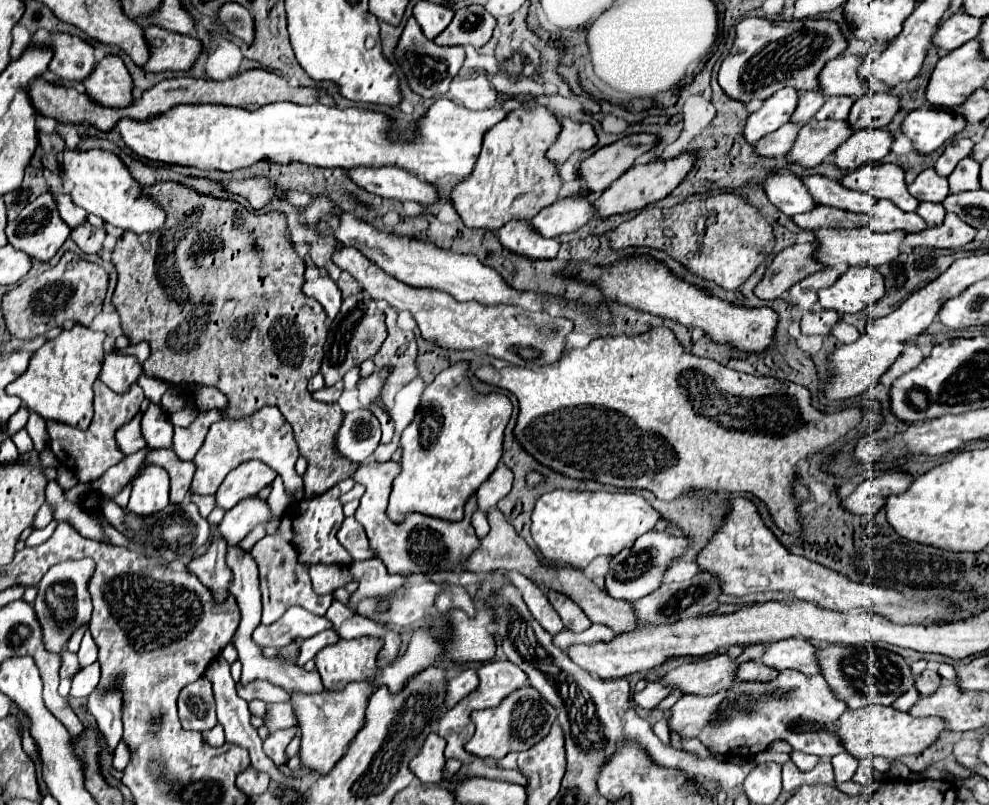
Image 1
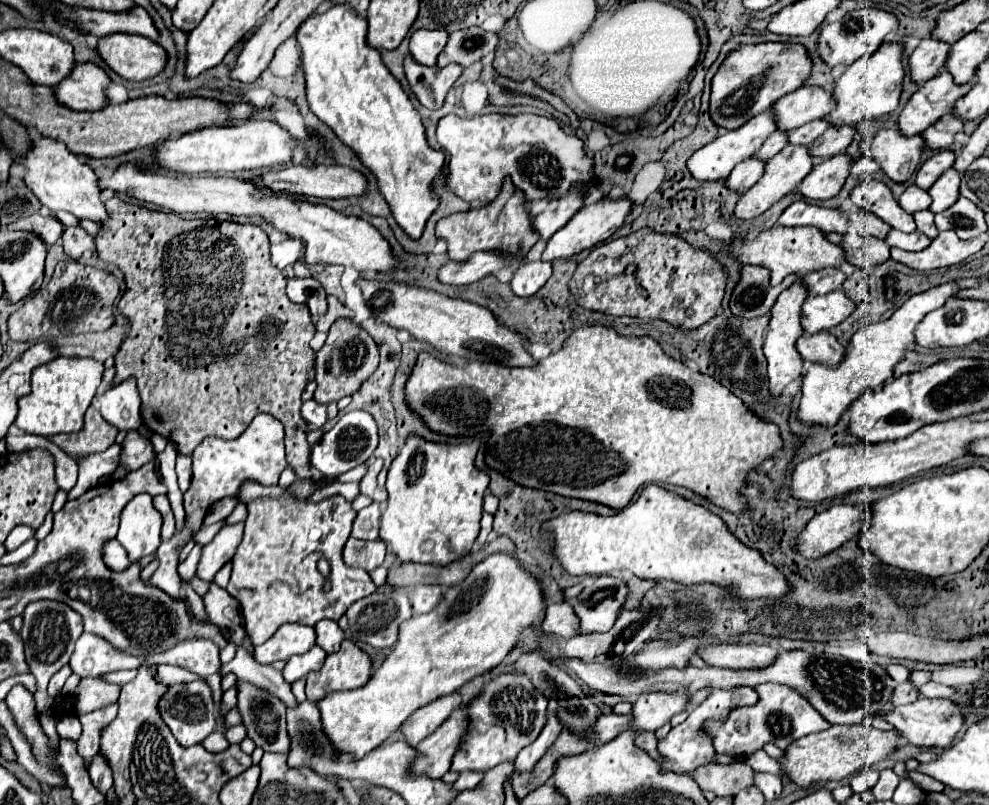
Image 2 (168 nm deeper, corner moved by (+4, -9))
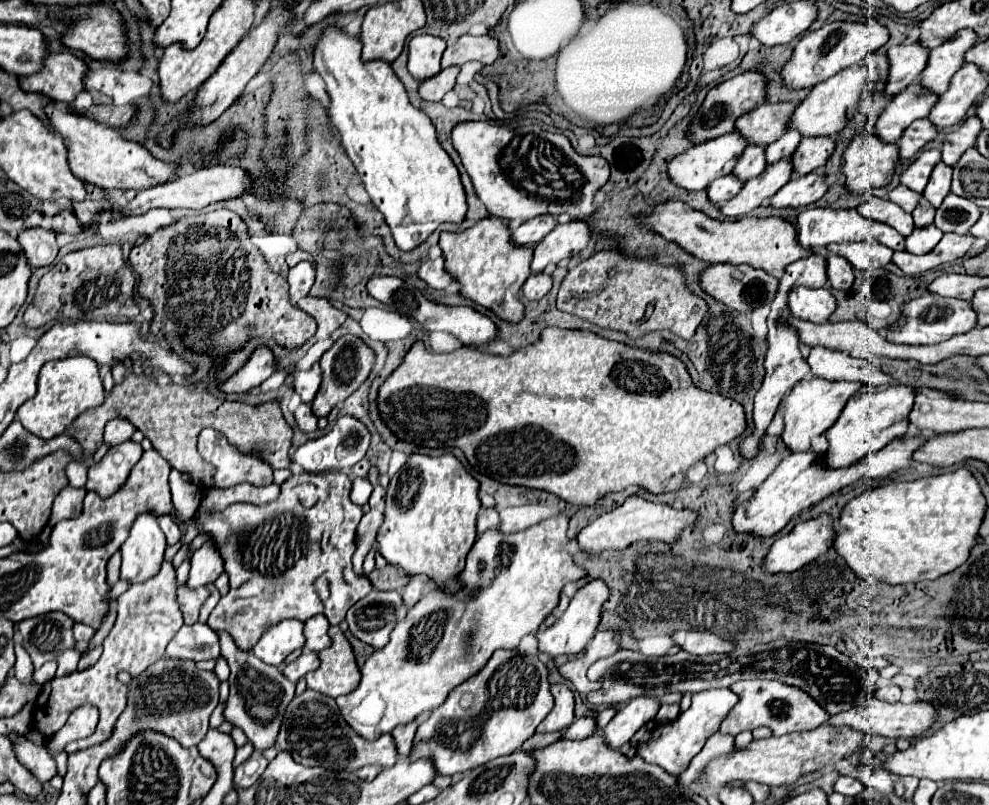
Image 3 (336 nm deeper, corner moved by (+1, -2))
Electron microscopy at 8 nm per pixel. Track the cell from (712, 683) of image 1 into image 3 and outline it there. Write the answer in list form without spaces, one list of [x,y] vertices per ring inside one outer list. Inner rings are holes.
[[[635,697],[627,705],[623,705],[617,715],[609,721],[609,725],[603,729],[607,745],[619,749],[621,745],[629,743],[629,739],[647,725],[651,719],[655,719],[661,703],[655,697]]]

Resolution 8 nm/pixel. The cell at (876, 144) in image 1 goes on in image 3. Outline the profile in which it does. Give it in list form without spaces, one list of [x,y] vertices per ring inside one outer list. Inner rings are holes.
[[[811,171],[807,175],[801,175],[799,179],[793,177],[785,187],[779,189],[779,193],[773,195],[769,205],[775,209],[779,207],[807,207],[815,201],[819,201],[827,193],[827,177]]]

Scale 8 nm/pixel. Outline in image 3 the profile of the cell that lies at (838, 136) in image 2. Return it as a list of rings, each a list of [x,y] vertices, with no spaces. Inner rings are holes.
[[[803,137],[797,151],[793,153],[795,173],[805,175],[817,167],[823,167],[825,161],[835,151],[835,141],[831,137]]]

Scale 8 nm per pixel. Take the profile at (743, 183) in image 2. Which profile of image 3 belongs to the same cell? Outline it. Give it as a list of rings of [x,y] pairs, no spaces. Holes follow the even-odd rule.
[[[729,173],[729,175],[715,179],[711,183],[711,187],[707,189],[707,193],[709,193],[709,199],[715,201],[715,205],[723,205],[729,199],[733,199],[743,189],[743,185],[745,185],[745,181],[741,181],[737,175]]]

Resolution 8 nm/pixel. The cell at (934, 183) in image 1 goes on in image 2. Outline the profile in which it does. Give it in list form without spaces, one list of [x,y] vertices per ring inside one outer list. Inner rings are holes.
[[[914,184],[908,186],[908,188],[902,192],[902,196],[898,198],[900,208],[902,208],[904,212],[908,212],[908,214],[926,210],[926,208],[930,206],[930,202],[932,202],[932,198],[930,198],[922,188],[918,188],[918,186],[914,186]]]

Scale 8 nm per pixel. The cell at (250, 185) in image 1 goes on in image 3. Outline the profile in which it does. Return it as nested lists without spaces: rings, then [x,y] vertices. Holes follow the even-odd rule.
[[[61,103],[47,107],[47,117],[51,127],[65,139],[67,149],[71,151],[71,171],[85,183],[93,183],[101,189],[131,189],[135,193],[151,189],[159,183],[169,183],[179,175],[179,167],[173,163],[165,163],[153,157],[141,143],[127,141],[119,135],[117,129],[107,127],[103,123],[95,123],[87,117],[77,117],[69,113]]]

